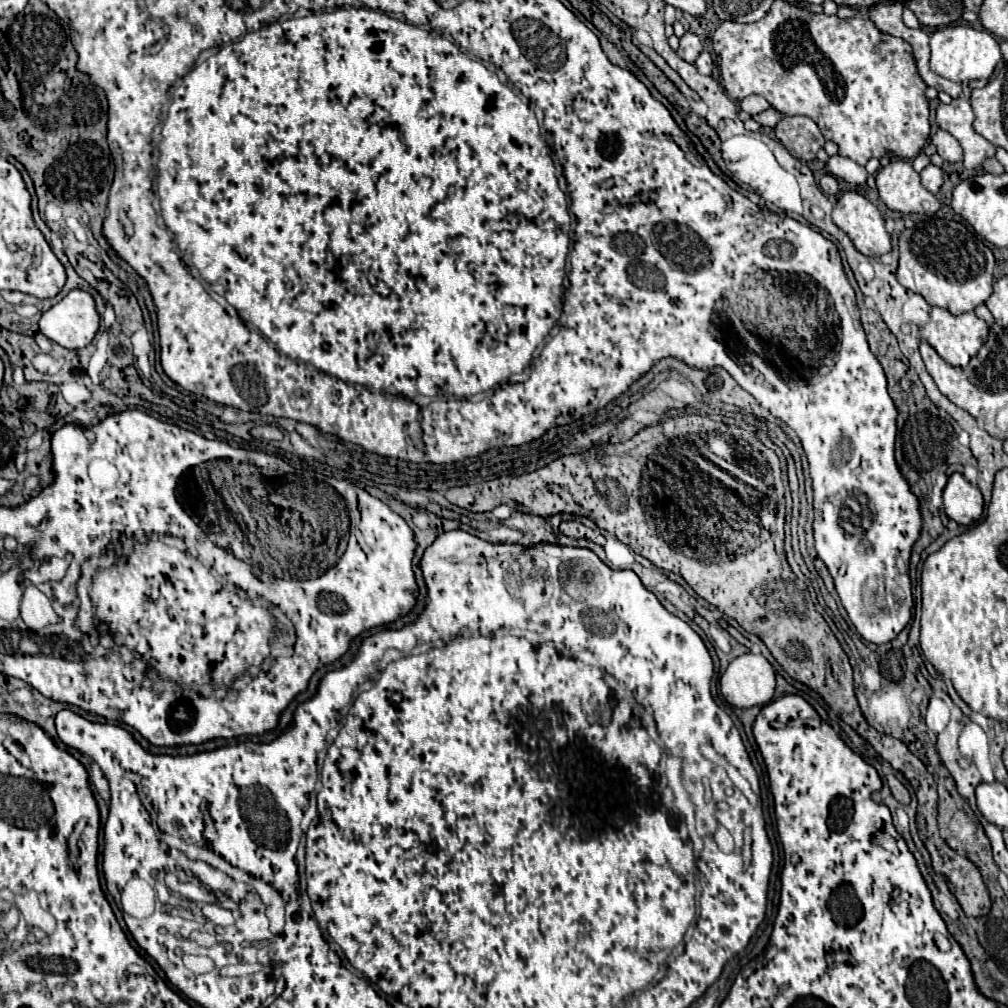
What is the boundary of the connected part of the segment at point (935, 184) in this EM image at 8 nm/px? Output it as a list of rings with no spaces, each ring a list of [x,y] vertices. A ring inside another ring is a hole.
[[[928,164],[922,172],[920,172],[920,178],[922,178],[922,184],[930,190],[930,192],[938,192],[942,182],[944,182],[944,172],[940,166],[934,166],[934,164]]]

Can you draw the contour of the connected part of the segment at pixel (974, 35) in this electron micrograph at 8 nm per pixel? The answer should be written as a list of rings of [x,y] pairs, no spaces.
[[[944,26],[936,30],[930,38],[932,58],[930,68],[954,82],[968,82],[976,78],[990,78],[996,64],[1002,60],[1002,52],[998,42],[986,30],[976,30],[970,26]]]

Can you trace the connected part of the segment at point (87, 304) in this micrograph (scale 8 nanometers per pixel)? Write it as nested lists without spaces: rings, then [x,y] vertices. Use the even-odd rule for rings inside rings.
[[[70,290],[40,318],[40,332],[70,350],[84,348],[98,330],[100,316],[94,298],[84,290]]]

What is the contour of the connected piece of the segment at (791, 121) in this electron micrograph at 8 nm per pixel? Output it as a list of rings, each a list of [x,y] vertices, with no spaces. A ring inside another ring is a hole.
[[[784,116],[776,124],[776,138],[798,160],[810,162],[824,148],[824,136],[808,116]]]

